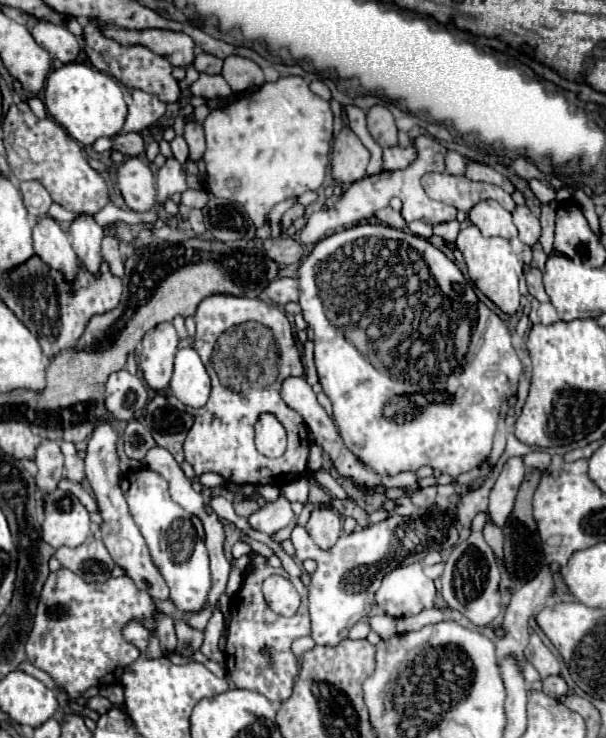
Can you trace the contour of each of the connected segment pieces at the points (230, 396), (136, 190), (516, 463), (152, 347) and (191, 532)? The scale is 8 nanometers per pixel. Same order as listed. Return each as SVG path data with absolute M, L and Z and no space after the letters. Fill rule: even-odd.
M215 371L209 377L211 377L211 395L209 395L209 401L199 409L187 407L179 403L173 395L167 395L173 407L195 417L193 427L189 429L185 445L183 445L185 461L193 465L195 475L199 477L203 473L213 471L213 473L219 473L225 481L235 483L235 485L251 483L251 485L275 485L275 487L283 487L303 477L307 471L307 455L309 455L307 427L305 427L303 417L281 399L279 383L265 385L263 389L251 389L247 397L241 397L239 393L225 389L219 383L219 379L215 379ZM263 413L273 413L279 419L279 423L285 427L287 451L279 459L263 457L253 447L255 423L259 415Z
M125 159L117 175L119 191L131 211L149 211L155 205L155 179L149 163L143 159Z
M511 457L505 463L501 475L497 477L495 487L491 489L487 513L489 513L489 519L493 519L499 527L505 525L507 517L513 511L517 489L521 485L521 481L525 479L525 473L527 473L527 467L523 463L523 457Z
M171 323L157 325L143 337L139 365L151 389L163 391L169 385L173 373L173 359L179 349L177 345L179 335Z
M139 469L131 475L133 477L129 479L131 485L125 493L125 499L131 517L147 543L153 565L159 569L171 589L171 601L185 613L201 611L211 589L211 573L207 549L197 549L199 537L193 525L193 517L171 501L171 497L167 495L167 483L163 483L159 475L149 469Z

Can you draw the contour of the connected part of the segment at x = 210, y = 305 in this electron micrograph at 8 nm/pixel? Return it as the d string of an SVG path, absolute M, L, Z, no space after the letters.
M215 293L215 295L209 295L205 297L199 307L197 307L197 313L195 313L195 321L197 321L197 335L193 339L193 349L199 353L201 359L211 359L211 347L215 345L215 339L227 331L227 327L233 327L233 325L239 325L243 321L259 321L263 323L265 327L271 327L273 333L275 333L275 339L279 341L279 347L281 347L281 359L283 359L283 375L281 375L281 381L285 381L287 377L303 377L305 371L303 371L303 363L301 363L301 353L297 349L297 343L295 343L295 337L293 337L293 327L285 315L283 309L279 309L277 305L269 305L261 299L249 299L249 297L235 297L235 295L225 295L225 293Z

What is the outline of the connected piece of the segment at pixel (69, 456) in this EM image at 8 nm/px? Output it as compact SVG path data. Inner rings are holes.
M61 441L61 453L65 457L65 475L73 483L83 483L85 479L85 469L83 469L83 459L79 459L77 449L73 443Z

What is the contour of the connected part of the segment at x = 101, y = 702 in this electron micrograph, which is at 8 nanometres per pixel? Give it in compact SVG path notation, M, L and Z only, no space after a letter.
M95 695L95 697L91 697L91 699L87 699L87 703L85 703L89 709L93 709L93 711L97 711L97 713L101 713L103 715L103 711L107 711L107 707L111 707L111 703L105 699L105 697L101 697L101 695Z

